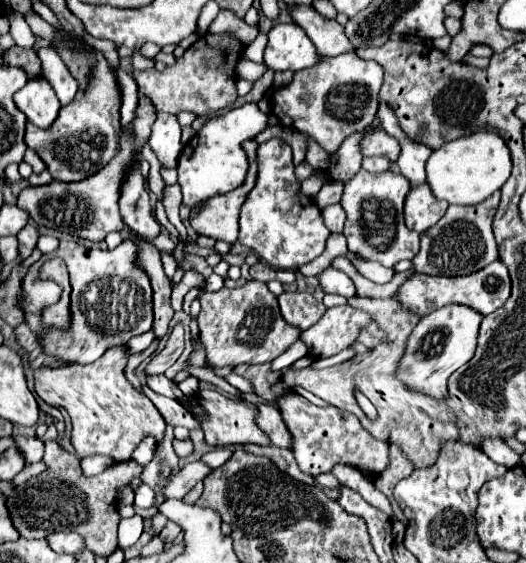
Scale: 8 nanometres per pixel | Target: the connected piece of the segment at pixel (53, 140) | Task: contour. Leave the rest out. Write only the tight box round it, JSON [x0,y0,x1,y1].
[25,49,121,183]

